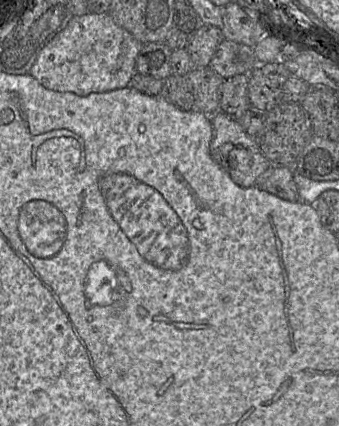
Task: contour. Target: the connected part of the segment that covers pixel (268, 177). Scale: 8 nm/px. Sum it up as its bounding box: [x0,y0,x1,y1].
[257,165,301,201]

